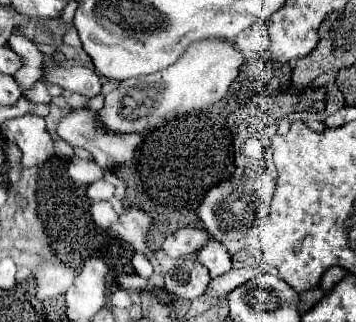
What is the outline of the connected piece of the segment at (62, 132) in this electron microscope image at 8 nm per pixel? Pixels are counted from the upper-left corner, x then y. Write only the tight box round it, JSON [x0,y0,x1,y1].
[57,109,141,169]

